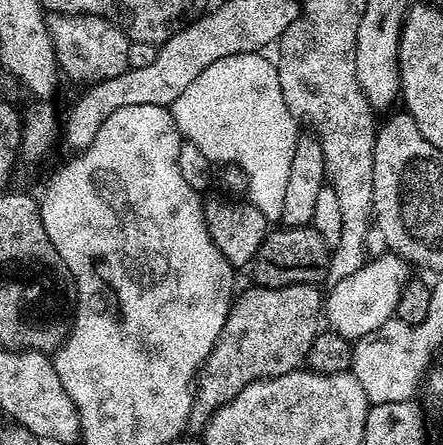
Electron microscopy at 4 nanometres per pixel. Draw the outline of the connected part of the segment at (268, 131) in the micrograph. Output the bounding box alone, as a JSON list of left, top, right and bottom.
[169,52,297,223]

